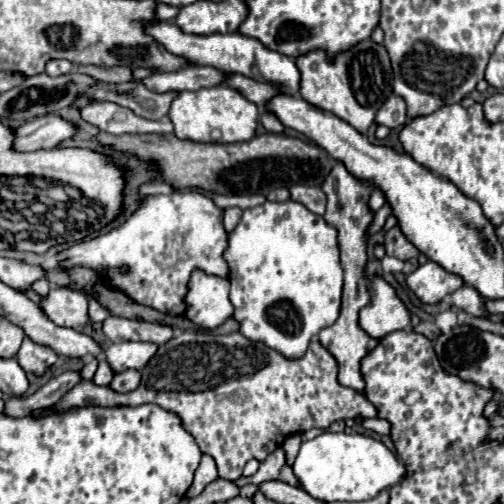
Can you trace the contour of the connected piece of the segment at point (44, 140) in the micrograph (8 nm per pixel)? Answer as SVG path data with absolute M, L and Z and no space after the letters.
M48 114L24 122L22 126L16 126L14 132L16 132L14 148L18 152L34 152L40 148L58 146L62 140L76 134L76 126L62 120L56 114Z

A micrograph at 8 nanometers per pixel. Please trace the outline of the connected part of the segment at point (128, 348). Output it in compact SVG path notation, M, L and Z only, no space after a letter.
M116 342L116 344L110 344L106 348L106 360L110 364L110 368L118 374L118 372L124 372L128 368L134 368L134 370L142 370L148 360L156 354L156 344L152 342Z

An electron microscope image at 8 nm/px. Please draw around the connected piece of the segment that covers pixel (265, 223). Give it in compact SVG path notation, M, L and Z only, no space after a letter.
M288 200L264 202L262 206L244 210L240 224L234 228L234 232L228 234L228 248L224 252L224 258L230 266L228 278L232 282L232 290L226 278L208 276L200 270L194 270L192 274L190 290L186 296L186 318L192 320L196 326L214 330L232 316L240 324L242 336L252 342L266 344L288 360L296 360L304 356L312 336L336 322L342 296L342 266L340 250L336 244L336 228L326 224L322 216L312 214L306 206Z

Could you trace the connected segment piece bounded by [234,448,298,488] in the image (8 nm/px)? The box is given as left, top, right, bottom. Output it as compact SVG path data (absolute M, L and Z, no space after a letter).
M278 448L276 452L272 452L272 456L266 458L260 464L260 468L258 468L258 472L254 476L240 476L238 480L234 480L234 484L238 488L242 488L246 484L258 484L258 482L264 482L264 480L278 480L278 478L284 480L284 482L288 482L288 484L298 486L298 480L292 474L292 470L290 470L290 466L286 462L286 452L282 448Z

